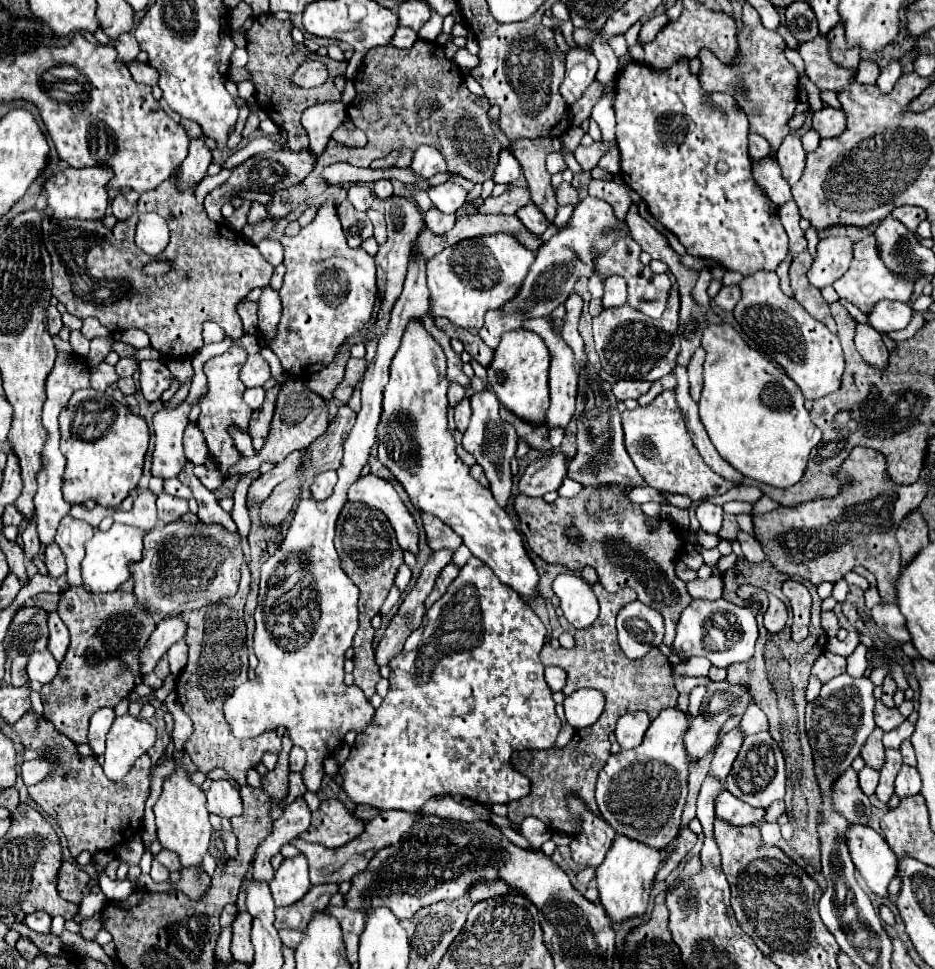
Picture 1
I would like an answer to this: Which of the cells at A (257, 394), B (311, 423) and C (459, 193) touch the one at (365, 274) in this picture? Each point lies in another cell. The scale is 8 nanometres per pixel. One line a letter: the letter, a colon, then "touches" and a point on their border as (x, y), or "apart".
A: apart
B: touches (296, 377)
C: apart

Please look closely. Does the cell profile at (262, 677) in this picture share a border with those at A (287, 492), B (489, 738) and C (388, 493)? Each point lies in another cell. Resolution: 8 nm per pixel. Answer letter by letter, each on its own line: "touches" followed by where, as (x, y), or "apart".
A: touches (295, 505)
B: touches (369, 724)
C: touches (348, 489)

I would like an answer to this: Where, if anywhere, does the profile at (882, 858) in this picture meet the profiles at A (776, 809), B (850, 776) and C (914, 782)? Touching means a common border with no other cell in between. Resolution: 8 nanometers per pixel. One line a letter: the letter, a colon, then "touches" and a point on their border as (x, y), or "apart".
A: apart
B: touches (858, 823)
C: apart

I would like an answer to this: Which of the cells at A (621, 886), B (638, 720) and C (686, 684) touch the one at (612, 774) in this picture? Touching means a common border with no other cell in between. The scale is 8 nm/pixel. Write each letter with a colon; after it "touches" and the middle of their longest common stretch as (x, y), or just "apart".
A: touches (640, 842)
B: touches (642, 739)
C: touches (680, 709)

